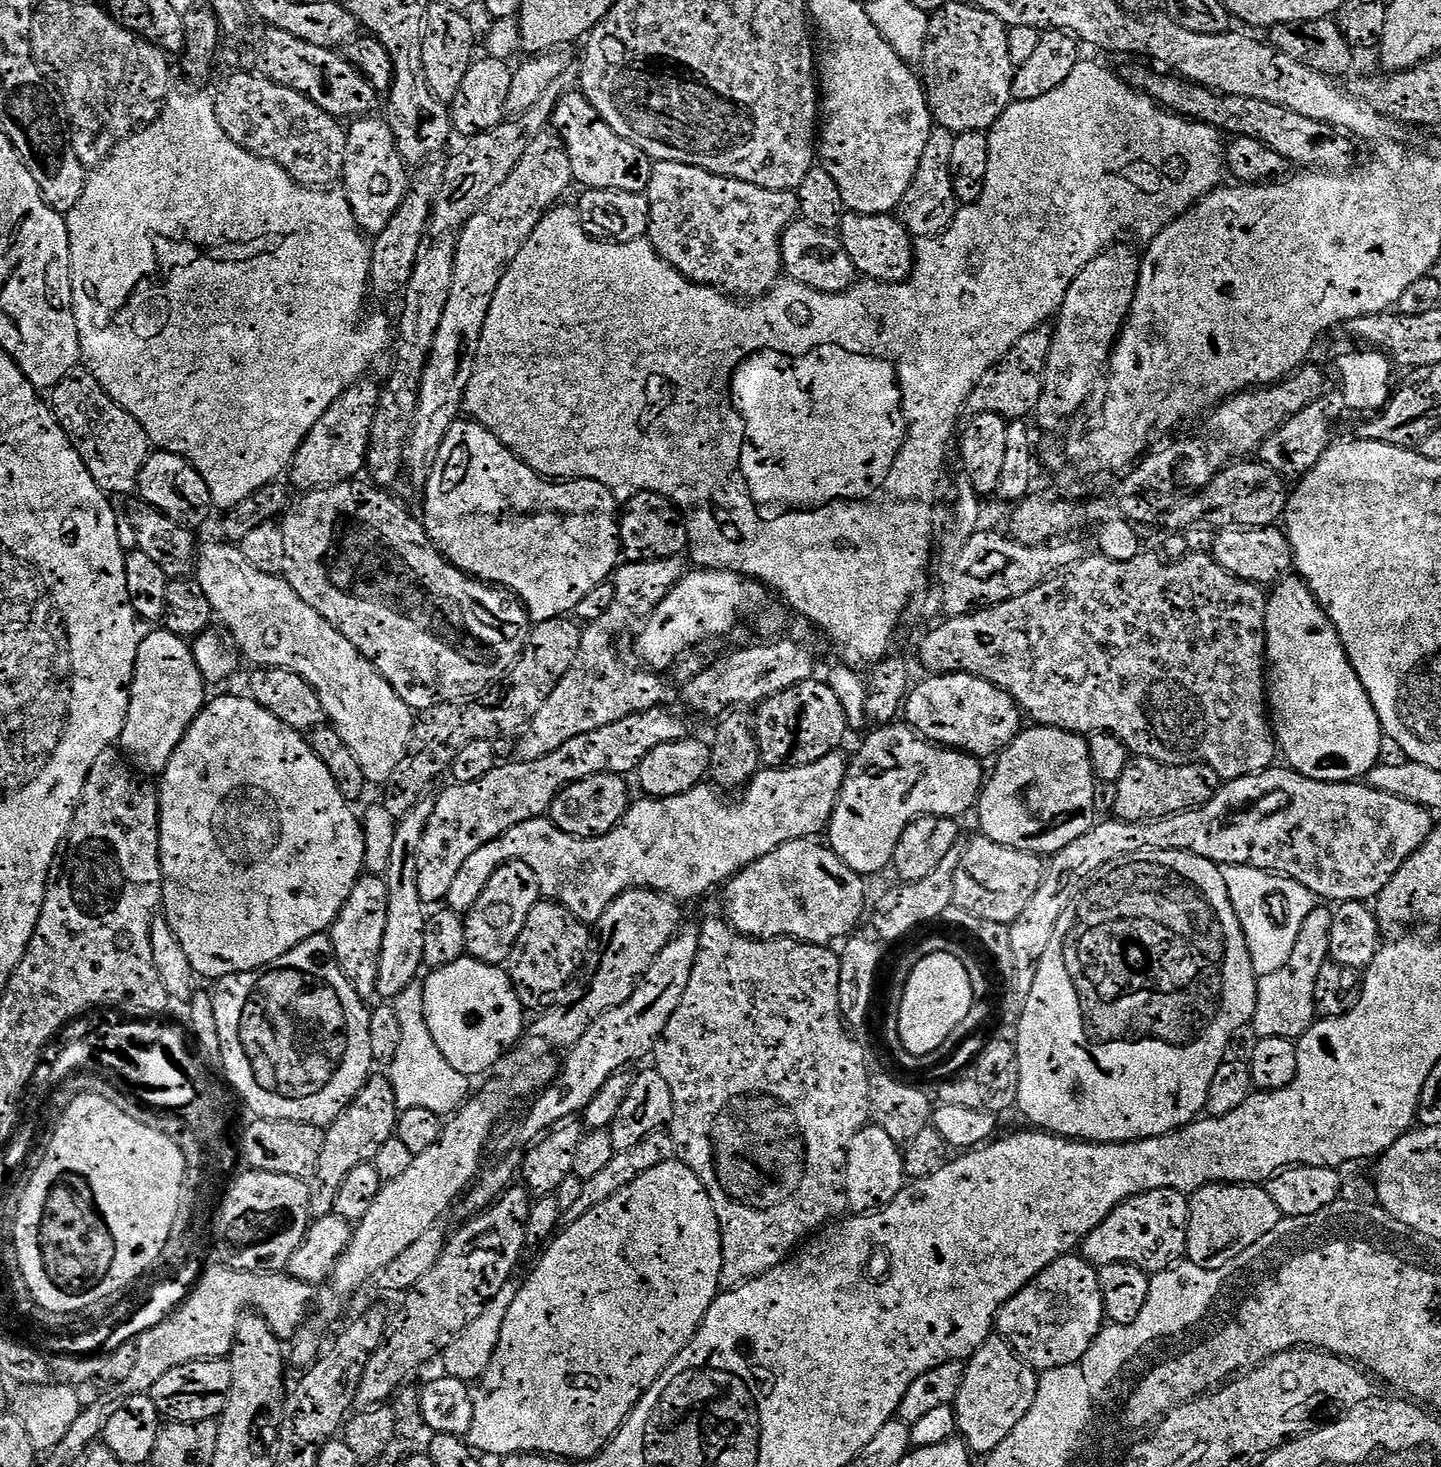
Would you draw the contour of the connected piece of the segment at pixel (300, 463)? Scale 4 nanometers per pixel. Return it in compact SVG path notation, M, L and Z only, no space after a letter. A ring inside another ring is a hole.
M372 378L362 379L344 391L315 423L290 466L288 476L300 489L298 491L309 492L338 485L363 473L375 414L379 410L381 391L379 383L376 384Z

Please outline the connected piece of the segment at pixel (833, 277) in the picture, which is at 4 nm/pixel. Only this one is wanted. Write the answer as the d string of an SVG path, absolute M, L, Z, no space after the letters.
M803 218L793 220L780 239L783 271L795 284L810 286L819 292L844 292L857 283L858 273L850 254L842 246L839 235L814 227Z

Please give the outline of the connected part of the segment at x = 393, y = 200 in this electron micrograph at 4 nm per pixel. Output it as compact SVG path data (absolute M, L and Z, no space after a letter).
M379 115L361 116L347 125L346 162L342 177L342 191L354 210L356 225L365 234L386 230L386 222L394 218L402 198L408 192L410 168L404 163L396 145L392 127Z

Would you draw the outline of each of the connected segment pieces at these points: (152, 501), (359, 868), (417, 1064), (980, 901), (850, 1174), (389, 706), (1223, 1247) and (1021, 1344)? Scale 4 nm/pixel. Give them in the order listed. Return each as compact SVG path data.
M156 450L149 455L146 466L142 466L138 496L162 514L166 514L166 518L178 522L184 528L200 530L200 527L211 518L212 512L214 513L210 490L202 474L198 474L196 465L191 464L189 460L183 460L173 452Z
M244 696L209 699L186 730L182 742L178 742L178 750L174 750L166 770L158 780L160 865L164 875L162 915L170 922L178 942L182 942L182 950L186 950L186 958L190 958L190 966L194 966L197 977L209 976L209 981L212 982L224 976L264 968L270 962L282 958L282 954L294 950L294 946L306 942L306 938L327 933L346 898L350 898L350 890L354 890L365 871L364 830L361 821L357 813L356 816L352 813L353 805L349 800L342 798L342 790L338 790L338 785L330 775L330 770L326 770L322 758L310 750L307 739L301 733L274 718L274 714L270 714L270 710L262 707L257 700Z
M413 986L402 990L394 998L394 1004L400 1041L397 1042L396 1053L392 1056L390 1079L397 1109L430 1110L441 1118L455 1113L469 1099L470 1080L469 1077L458 1074L458 1070L454 1070L454 1066L450 1066L446 1058L442 1058L442 1050L438 1050L434 1034L430 1034L430 1026L424 1020L423 987Z
M976 834L952 870L953 905L966 910L966 914L974 914L974 918L1011 926L1018 914L1026 910L1030 898L1034 898L1034 890L1038 890L1042 882L1045 867L1045 861L1033 852L999 845L983 834Z
M866 1126L856 1132L848 1143L848 1153L844 1163L844 1196L848 1199L848 1208L856 1214L875 1212L884 1207L904 1189L904 1157L901 1145L886 1134L886 1130L875 1126Z
M221 543L208 544L205 548L203 545L199 549L194 573L198 586L202 586L206 594L206 602L210 602L215 619L231 632L245 661L253 660L253 665L261 668L285 668L310 682L322 702L325 717L335 725L342 742L350 746L354 758L358 758L358 766L362 766L362 774L369 785L383 786L390 774L394 774L394 766L398 766L406 754L412 737L414 709L398 698L394 686L390 686L390 682L378 674L378 670L357 650L354 642L330 626L330 622L326 622L326 618L314 610L314 606L306 606L306 602L298 598L287 580L262 574L262 570L255 568L235 543Z
M1207 1184L1190 1196L1185 1257L1200 1268L1221 1269L1263 1235L1270 1234L1280 1219L1280 1210L1264 1186Z
M1069 1254L1059 1256L1014 1298L1007 1300L996 1315L994 1328L1025 1364L1045 1373L1084 1359L1105 1324L1097 1269L1083 1255Z

